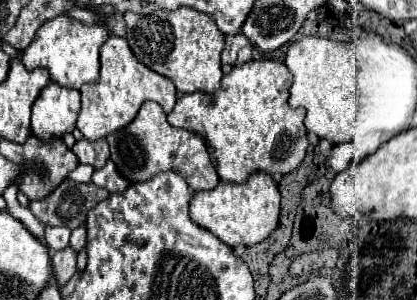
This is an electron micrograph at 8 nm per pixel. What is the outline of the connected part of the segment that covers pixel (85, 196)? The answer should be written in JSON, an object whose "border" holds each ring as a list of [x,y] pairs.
{"border":[[[63,181],[51,195],[47,195],[47,199],[29,201],[29,209],[41,223],[49,227],[63,225],[77,229],[85,223],[89,209],[107,197],[109,191],[95,187],[93,183]]]}

